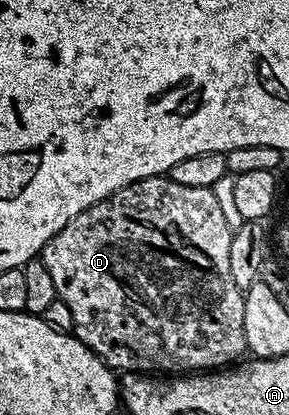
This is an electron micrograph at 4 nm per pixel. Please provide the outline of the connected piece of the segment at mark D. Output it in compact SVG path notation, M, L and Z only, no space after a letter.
M170 176L142 178L113 192L105 200L85 208L85 212L73 216L73 220L69 220L69 224L65 224L61 232L57 232L43 245L41 261L45 268L49 268L49 276L57 288L58 301L64 302L69 312L73 312L75 337L81 339L112 370L148 376L182 376L188 372L211 372L216 368L230 367L236 360L242 359L242 354L247 350L244 291L239 290L237 284L233 284L233 276L229 276L229 244L232 233L233 228L217 205L214 189L189 188L185 184L177 184Z

